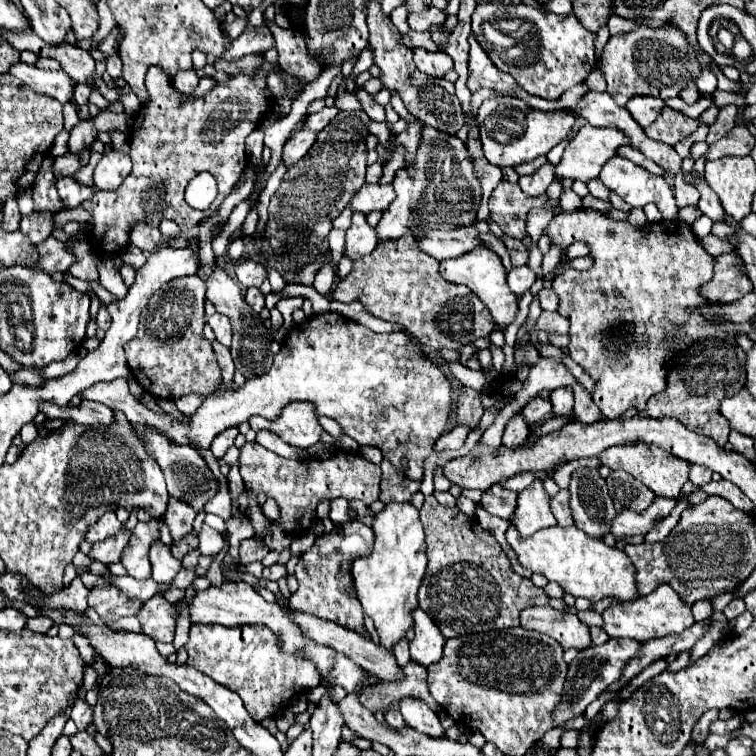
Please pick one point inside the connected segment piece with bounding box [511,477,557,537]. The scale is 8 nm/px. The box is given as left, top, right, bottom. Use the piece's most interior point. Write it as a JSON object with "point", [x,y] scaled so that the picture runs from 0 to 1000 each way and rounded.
{"point":[705,677]}

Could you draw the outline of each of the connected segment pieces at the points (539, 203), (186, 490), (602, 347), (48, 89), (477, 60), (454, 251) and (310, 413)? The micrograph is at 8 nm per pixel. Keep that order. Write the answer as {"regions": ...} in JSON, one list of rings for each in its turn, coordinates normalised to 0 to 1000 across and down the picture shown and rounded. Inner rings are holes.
{"regions":[[[[663,239],[647,263],[647,279],[649,290],[665,303],[668,311],[679,316],[697,316],[700,308],[694,303],[697,282],[708,274],[721,274],[726,269],[724,258],[700,261],[689,253],[684,242]]],[[[176,565],[176,570],[179,570],[181,583],[184,583],[184,586],[189,589],[189,594],[194,597],[194,602],[200,602],[200,604],[210,612],[210,618],[213,618],[218,634],[221,634],[224,657],[231,657],[231,660],[239,660],[239,663],[250,665],[258,676],[263,676],[266,671],[271,671],[271,665],[274,665],[274,663],[284,655],[284,649],[287,649],[287,636],[284,636],[284,631],[279,628],[279,623],[274,620],[269,604],[266,604],[258,594],[253,594],[253,591],[247,591],[247,589],[229,586],[226,581],[221,581],[221,578],[218,578],[210,567],[205,567],[205,565],[192,565],[187,575],[181,573],[179,565]]],[[[737,269],[734,279],[737,282],[724,298],[721,311],[729,316],[729,324],[742,327],[742,345],[737,351],[739,364],[731,369],[731,385],[742,398],[739,414],[755,427],[755,451],[750,459],[753,472],[787,501],[787,520],[782,525],[800,554],[813,554],[835,538],[853,544],[856,530],[882,515],[882,491],[893,472],[903,470],[925,451],[962,448],[951,433],[967,425],[951,419],[935,422],[925,411],[927,403],[938,403],[938,398],[925,388],[925,380],[943,369],[946,340],[930,332],[930,324],[922,319],[917,303],[898,290],[837,300],[832,292],[813,292],[790,276],[766,274],[761,279],[742,279]],[[761,319],[776,321],[784,353],[766,358],[755,353],[755,343],[747,343],[747,332]]],[[[25,81],[15,89],[12,97],[20,99],[25,107],[30,107],[46,123],[65,126],[81,136],[97,128],[97,107],[83,94],[60,94],[60,91],[49,91]]],[[[623,46],[623,67],[620,67],[620,107],[618,115],[623,123],[634,120],[634,118],[652,118],[652,120],[676,120],[684,112],[684,107],[660,94],[649,78],[644,75],[644,70],[636,65],[636,60],[628,54],[628,49]]],[[[626,298],[607,300],[602,306],[567,306],[567,308],[546,308],[554,316],[554,324],[570,340],[586,343],[604,343],[631,327],[647,329],[642,319],[634,316],[634,306]]],[[[390,530],[382,538],[374,541],[369,554],[353,557],[348,552],[332,552],[329,554],[332,567],[353,567],[369,575],[377,586],[388,591],[411,591],[422,583],[427,565],[422,562],[422,549],[417,544],[417,536],[409,530]]]]}

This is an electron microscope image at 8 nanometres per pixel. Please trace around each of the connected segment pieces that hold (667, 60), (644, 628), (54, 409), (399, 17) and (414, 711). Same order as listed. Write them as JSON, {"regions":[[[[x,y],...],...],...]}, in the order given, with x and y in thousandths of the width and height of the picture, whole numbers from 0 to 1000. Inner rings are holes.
{"regions":[[[[843,36],[835,44],[808,49],[792,78],[803,104],[803,123],[821,142],[840,126],[861,126],[877,134],[896,128],[930,94],[922,67],[914,67],[914,57],[896,36]]],[[[872,774],[864,784],[853,790],[843,790],[840,795],[829,795],[829,798],[813,798],[798,808],[798,832],[803,835],[806,843],[832,843],[848,851],[866,843],[898,837],[914,829],[917,824],[919,821],[914,813],[914,803],[909,803],[885,774]]],[[[110,530],[107,538],[78,538],[73,533],[57,533],[54,538],[57,546],[65,546],[65,554],[86,554],[86,557],[99,557],[104,562],[147,562],[152,557],[152,544],[136,533],[126,533],[126,530]]],[[[534,8],[522,11],[516,20],[517,28],[532,46],[537,46],[542,41],[538,21],[540,17]]],[[[533,925],[528,938],[530,938],[530,946],[533,946],[536,956],[541,962],[546,962],[549,967],[562,970],[573,978],[589,975],[589,964],[583,962],[581,948],[562,930],[554,930],[552,925]]]]}

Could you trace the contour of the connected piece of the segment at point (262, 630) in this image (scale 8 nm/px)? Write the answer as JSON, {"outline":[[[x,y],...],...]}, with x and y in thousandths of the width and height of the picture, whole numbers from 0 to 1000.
{"outline":[[[253,827],[247,858],[247,880],[263,885],[295,909],[316,917],[329,946],[337,956],[366,946],[388,919],[409,914],[422,906],[422,890],[406,872],[385,872],[369,861],[369,845],[353,829],[284,829],[284,827]]]}

